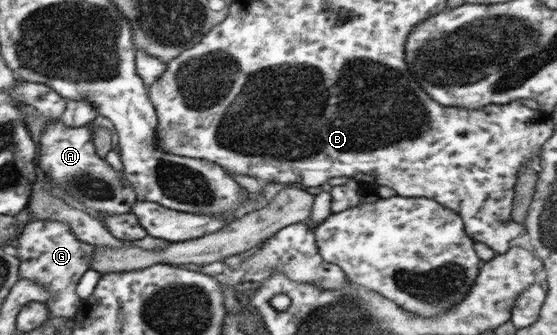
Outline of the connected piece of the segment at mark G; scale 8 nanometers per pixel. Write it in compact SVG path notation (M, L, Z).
M30 220L16 244L18 260L21 261L21 279L30 279L48 287L52 296L46 300L50 316L74 318L80 310L82 299L76 293L76 285L86 270L90 268L90 259L95 246L78 240L70 228L62 222Z

